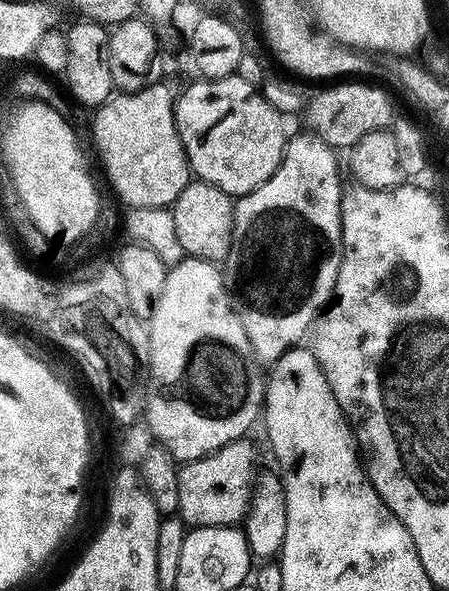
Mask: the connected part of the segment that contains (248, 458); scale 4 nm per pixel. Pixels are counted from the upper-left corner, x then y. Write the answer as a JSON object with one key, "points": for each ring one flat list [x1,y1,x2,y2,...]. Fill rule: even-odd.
{"points":[[247,439,234,441,220,453,212,453,210,457,202,457,179,469,178,516,182,517,184,525,198,529,235,527,246,518,257,480,255,464,259,461,249,442],[203,489,207,489,207,493,203,493]]}

